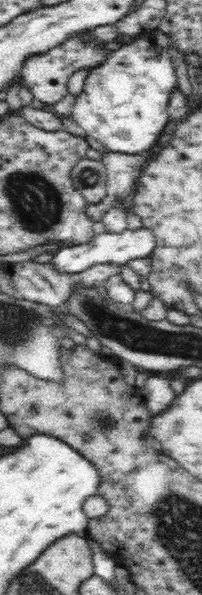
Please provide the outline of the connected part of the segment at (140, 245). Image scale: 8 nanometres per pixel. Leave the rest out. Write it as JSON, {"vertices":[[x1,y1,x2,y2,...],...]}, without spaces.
{"vertices":[[140,227,135,230,126,229,121,233,104,232,94,236,94,239,86,245,75,245,67,247,67,249,57,250,52,259,52,268,59,273,81,273,93,265,100,263,111,263,115,265,126,265,129,260,141,259,142,257,151,255,156,247,155,236,153,230]]}

